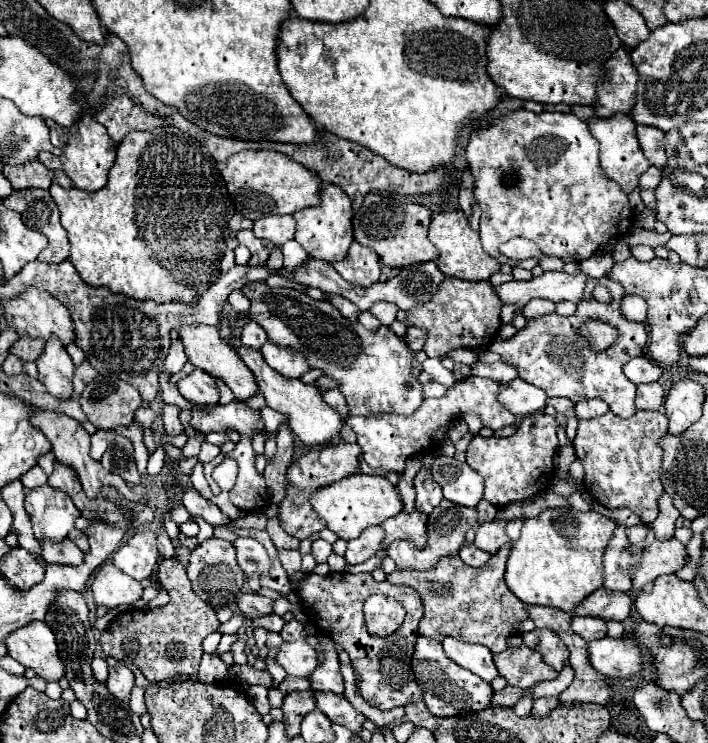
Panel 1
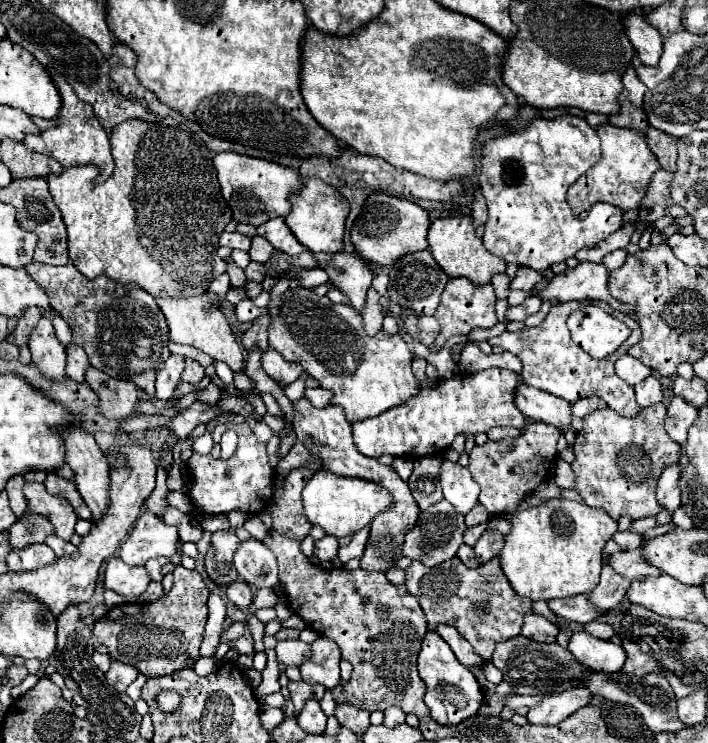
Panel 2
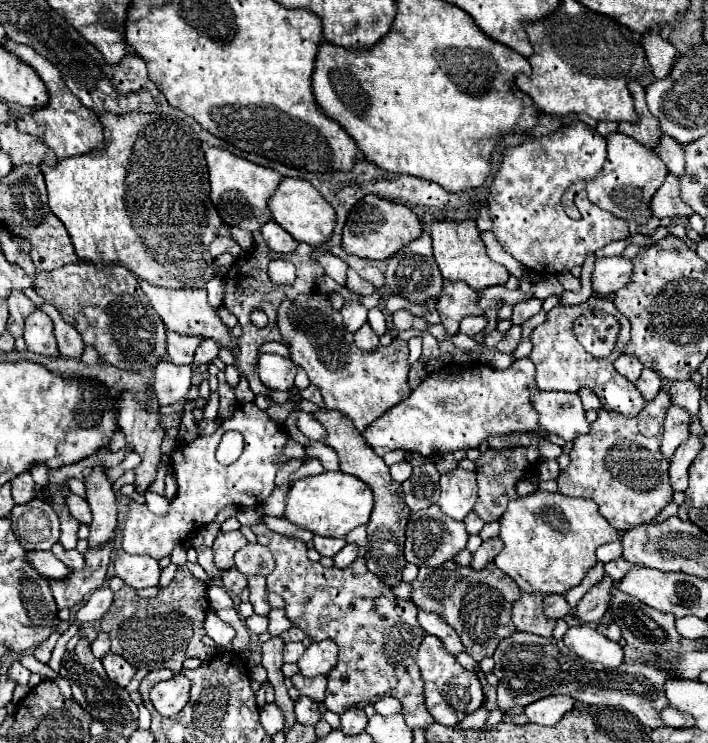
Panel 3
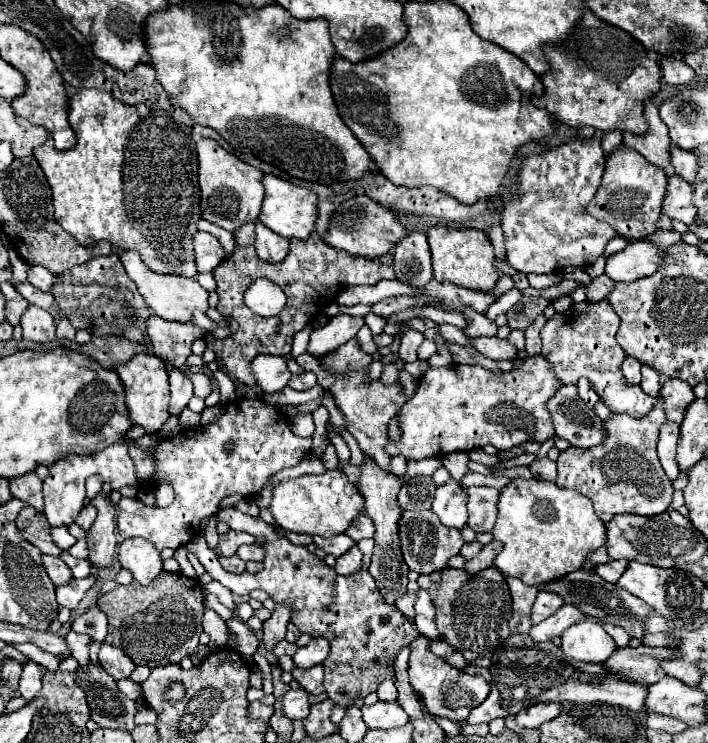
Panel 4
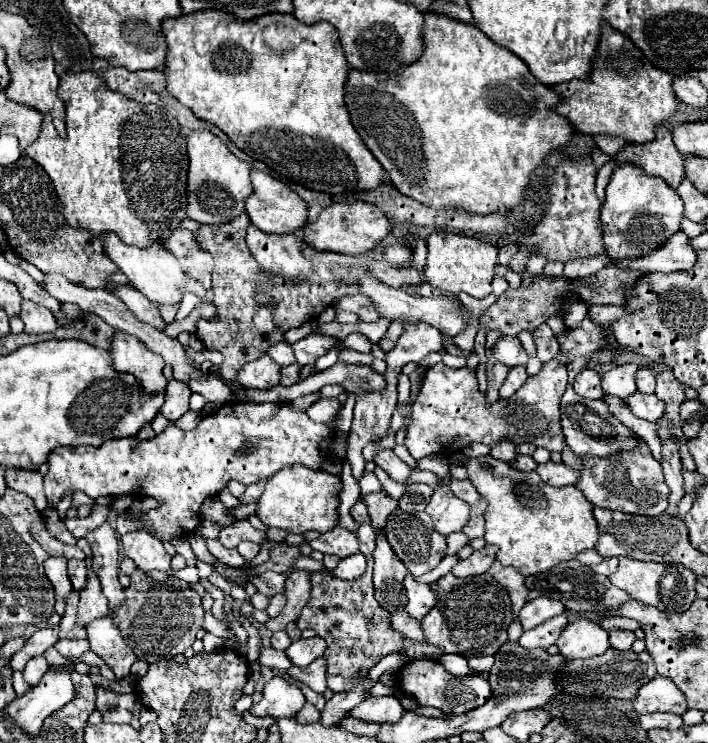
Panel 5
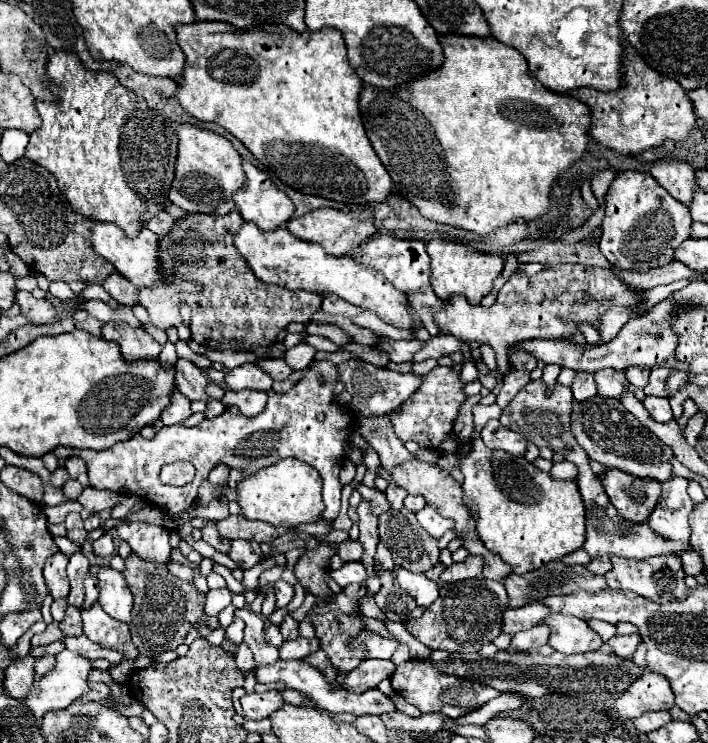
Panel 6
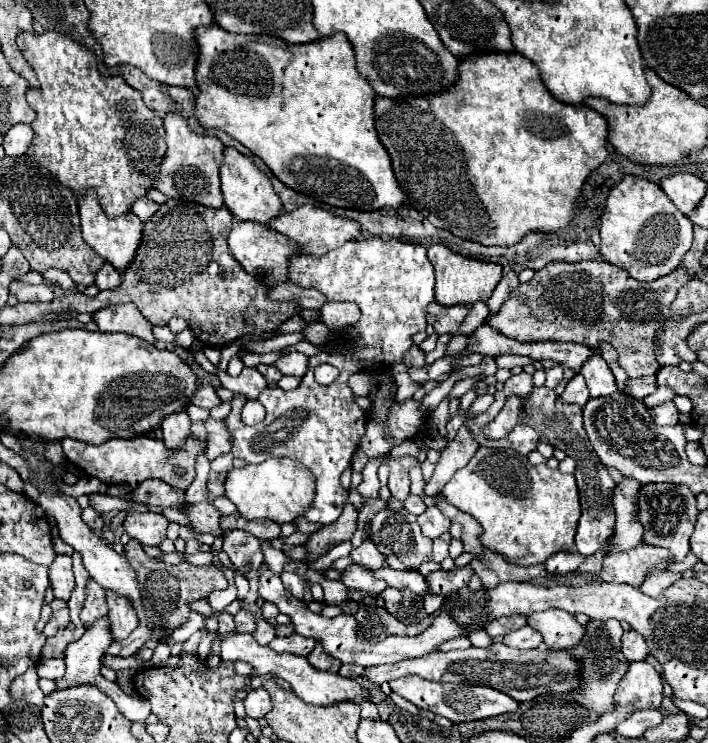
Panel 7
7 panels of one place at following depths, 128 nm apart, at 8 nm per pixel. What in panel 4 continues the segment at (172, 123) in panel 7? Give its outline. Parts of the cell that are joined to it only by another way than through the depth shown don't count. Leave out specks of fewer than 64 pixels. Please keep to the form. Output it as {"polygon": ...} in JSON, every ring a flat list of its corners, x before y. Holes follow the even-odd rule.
{"polygon":[[202,138,196,144,198,150,198,182,202,190,202,216,212,224,222,226,224,230,234,232,240,224,256,222,260,216,264,186,262,176,264,172,238,160,234,154,226,152,216,140]]}

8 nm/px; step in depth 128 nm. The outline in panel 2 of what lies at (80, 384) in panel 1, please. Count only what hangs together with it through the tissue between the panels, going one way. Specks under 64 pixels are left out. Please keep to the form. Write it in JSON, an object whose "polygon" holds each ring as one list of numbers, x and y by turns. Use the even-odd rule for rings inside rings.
{"polygon":[[76,344,68,346,66,352,68,352,68,360,66,360,66,376,68,376,70,380,78,382,78,384,84,382,86,368,90,366,90,364,88,364,88,358,86,358,86,352,84,352,80,346,76,346]]}

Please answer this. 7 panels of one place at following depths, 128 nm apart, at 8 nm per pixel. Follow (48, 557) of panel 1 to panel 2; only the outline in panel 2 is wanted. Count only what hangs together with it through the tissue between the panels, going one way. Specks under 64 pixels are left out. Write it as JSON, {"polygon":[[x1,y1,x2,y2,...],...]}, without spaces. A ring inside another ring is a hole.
{"polygon":[[54,534,48,536,48,540,44,540,44,544,48,544,48,546,54,550,54,554,56,554,58,558,76,554,76,546,74,546,74,544,70,544,70,542,66,542,66,540,60,540,60,538,54,536]]}

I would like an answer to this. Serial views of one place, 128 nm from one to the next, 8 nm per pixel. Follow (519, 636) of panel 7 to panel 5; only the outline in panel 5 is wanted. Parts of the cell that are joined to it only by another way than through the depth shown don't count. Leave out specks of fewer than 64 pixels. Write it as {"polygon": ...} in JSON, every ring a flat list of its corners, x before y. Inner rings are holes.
{"polygon":[[562,612,560,616,542,622,534,630,526,630,520,636,518,642,524,648,548,648,548,646,552,646,558,640,558,636,566,628,566,624,568,624,568,612]]}

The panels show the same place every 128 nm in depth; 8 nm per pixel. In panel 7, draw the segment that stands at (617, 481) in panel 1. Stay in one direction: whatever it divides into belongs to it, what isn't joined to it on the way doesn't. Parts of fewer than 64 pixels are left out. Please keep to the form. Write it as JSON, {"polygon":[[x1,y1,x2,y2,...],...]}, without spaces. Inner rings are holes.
{"polygon":[[624,478,612,490,616,510,616,534,612,546,606,552,624,552,642,542,642,524,636,520,636,492,642,484,632,478]]}

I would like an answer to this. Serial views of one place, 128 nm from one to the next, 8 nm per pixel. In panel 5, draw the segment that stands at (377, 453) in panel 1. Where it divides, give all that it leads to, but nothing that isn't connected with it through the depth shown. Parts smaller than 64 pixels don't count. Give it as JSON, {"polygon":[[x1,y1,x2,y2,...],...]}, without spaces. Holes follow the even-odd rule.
{"polygon":[[548,360,542,362,538,374,528,376,528,380,522,384,522,388,516,390,516,394,512,394,508,400,500,398,486,408,486,394,478,390,476,370,468,366,454,370,438,362,430,366,424,374,424,384,412,410,412,424,406,432,406,448,412,458,420,460,431,454,452,456,472,442,496,446,506,436,514,444,532,442,534,446,548,448,550,452,562,452,566,442,560,428,558,402,566,390,566,384,566,364,558,360]]}

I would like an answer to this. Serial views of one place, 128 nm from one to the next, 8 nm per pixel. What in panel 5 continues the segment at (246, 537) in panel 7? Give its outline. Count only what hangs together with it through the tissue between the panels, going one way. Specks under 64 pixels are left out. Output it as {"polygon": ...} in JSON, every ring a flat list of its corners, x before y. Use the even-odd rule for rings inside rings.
{"polygon":[[240,542,240,544,238,544,238,552,240,552,246,560,252,560,252,558,260,552,260,544,254,544,254,542]]}

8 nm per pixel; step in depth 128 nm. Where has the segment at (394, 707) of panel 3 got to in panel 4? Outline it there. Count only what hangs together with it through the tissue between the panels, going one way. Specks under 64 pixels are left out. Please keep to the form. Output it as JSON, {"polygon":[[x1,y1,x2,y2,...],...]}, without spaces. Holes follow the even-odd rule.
{"polygon":[[392,680,382,682,382,684,378,686,376,694,378,694,378,700,380,700,380,702,394,702,394,700,398,698,398,690,396,690,396,686,394,686]]}

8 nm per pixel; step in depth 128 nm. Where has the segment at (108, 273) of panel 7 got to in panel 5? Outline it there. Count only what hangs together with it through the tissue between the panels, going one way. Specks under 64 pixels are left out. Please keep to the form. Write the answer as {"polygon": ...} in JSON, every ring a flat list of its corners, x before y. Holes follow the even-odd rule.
{"polygon":[[118,286,116,290,114,290,114,294,142,320,142,322,146,322,146,324,152,324,154,328,158,328,158,330,164,330,168,324,160,318,160,312,156,312,156,306,148,300,148,298,144,298,136,288,132,288,132,286]]}

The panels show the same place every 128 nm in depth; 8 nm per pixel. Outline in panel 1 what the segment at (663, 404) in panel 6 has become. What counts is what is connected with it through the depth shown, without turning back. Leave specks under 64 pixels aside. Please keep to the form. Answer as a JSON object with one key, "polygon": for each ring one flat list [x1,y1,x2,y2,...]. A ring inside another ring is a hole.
{"polygon":[[608,276,604,280,594,280,588,278,586,290,582,300,578,302,578,308,572,316,564,318,558,316,556,312,540,316,540,318,530,318,526,322,526,326,522,330,518,330,518,334,512,340,500,340,496,338,488,348,492,352,498,352,502,356,502,362,514,366,518,370,518,376,524,378,526,382,542,388,546,392,548,398,552,396,562,396,562,398,570,398,572,402,580,402,584,398,600,398,604,400,610,410,620,416,620,418,628,418,636,412,634,406,634,396,636,396,636,386,626,380,622,368,628,360,640,356,648,344,648,334,642,322,632,322,626,320,620,310,614,310,618,306,618,302,622,304,622,298,626,296,624,288,620,288,620,284,616,284,614,280,608,280],[596,284,604,284,610,290,612,300,606,304,600,304,592,298,592,288],[588,320,606,320,606,324,612,324,618,330,618,338,616,344,612,344,612,348,606,348,604,352,596,352,588,340,584,336,580,336,580,328,588,322]]}

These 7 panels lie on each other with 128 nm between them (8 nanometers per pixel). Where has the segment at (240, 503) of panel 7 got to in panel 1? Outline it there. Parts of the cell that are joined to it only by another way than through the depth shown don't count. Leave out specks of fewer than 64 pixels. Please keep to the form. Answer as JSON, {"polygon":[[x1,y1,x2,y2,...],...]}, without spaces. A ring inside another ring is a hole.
{"polygon":[[354,474,340,482,334,482,326,488,316,490,312,496,314,512,328,524,328,528,342,540,352,540,360,536,366,528,382,524,386,518,402,512,404,502,398,492,398,486,388,482,384,476,372,474]]}

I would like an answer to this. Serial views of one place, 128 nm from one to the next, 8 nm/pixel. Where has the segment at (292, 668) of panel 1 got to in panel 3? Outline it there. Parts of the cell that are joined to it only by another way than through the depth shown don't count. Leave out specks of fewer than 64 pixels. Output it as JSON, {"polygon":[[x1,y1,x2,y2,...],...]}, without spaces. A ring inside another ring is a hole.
{"polygon":[[288,642,284,644,284,650,282,650,282,656,284,656,284,662,298,662,298,658,304,654,304,644,302,642]]}

